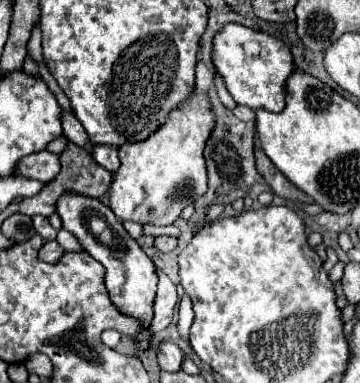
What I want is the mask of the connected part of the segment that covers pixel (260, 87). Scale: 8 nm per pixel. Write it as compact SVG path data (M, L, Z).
M228 23L214 37L212 53L216 71L224 77L228 93L238 105L246 105L252 111L266 109L270 113L280 113L286 105L286 79L294 73L294 57L290 49L268 33L254 31L236 23Z

